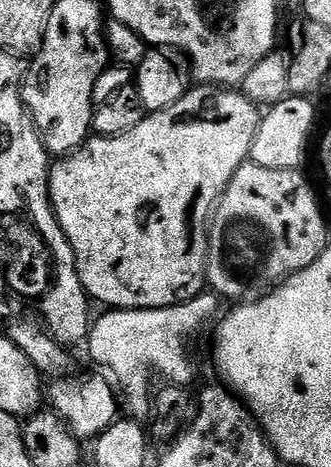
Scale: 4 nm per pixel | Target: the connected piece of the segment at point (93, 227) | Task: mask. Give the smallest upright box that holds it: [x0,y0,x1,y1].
[48,83,261,309]

